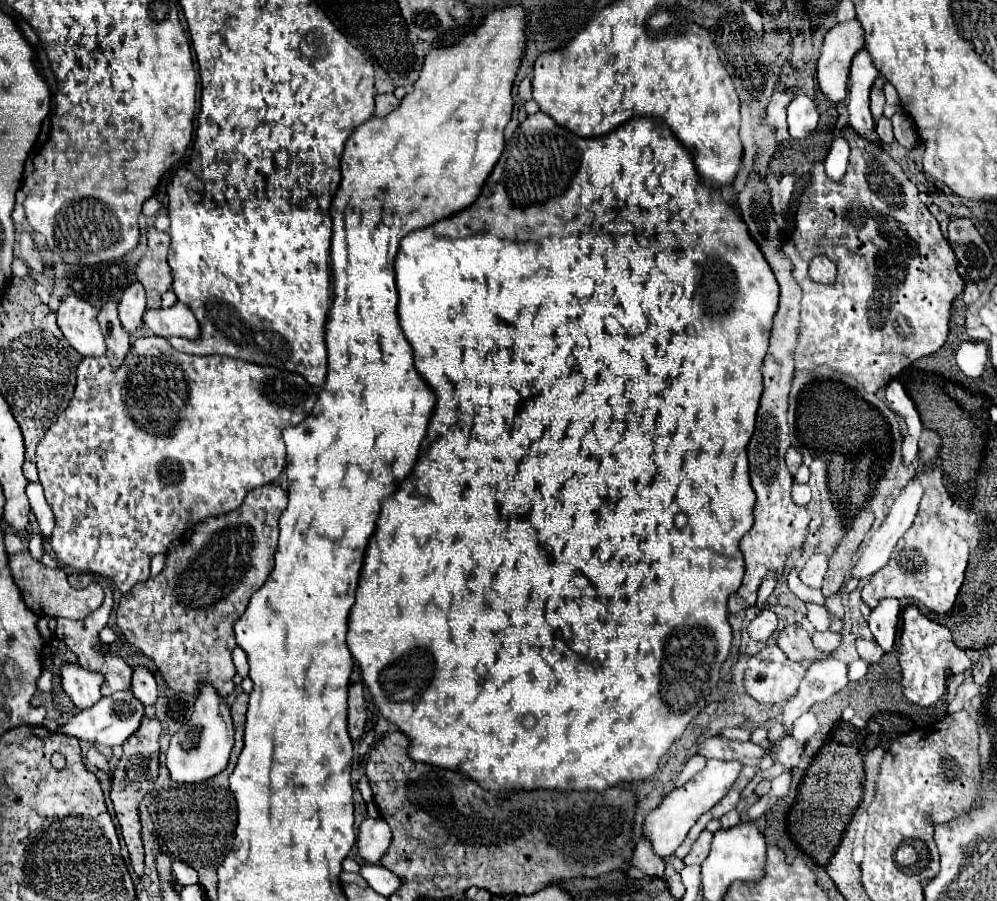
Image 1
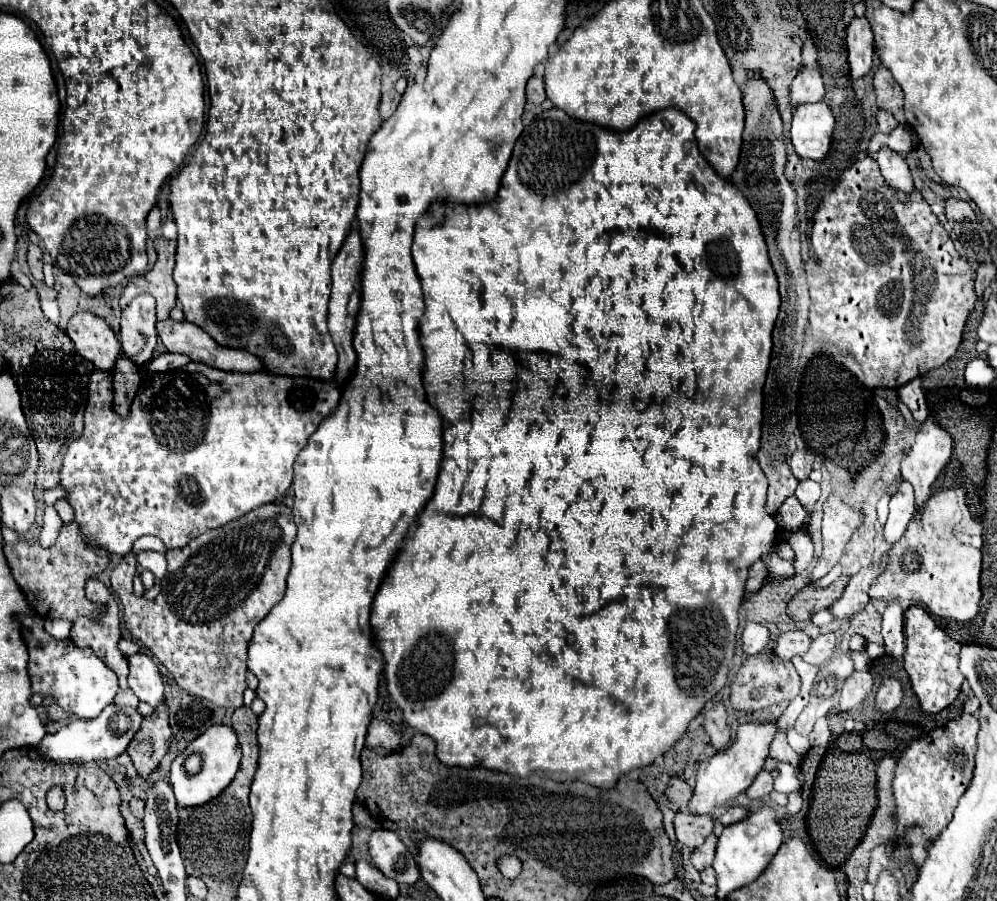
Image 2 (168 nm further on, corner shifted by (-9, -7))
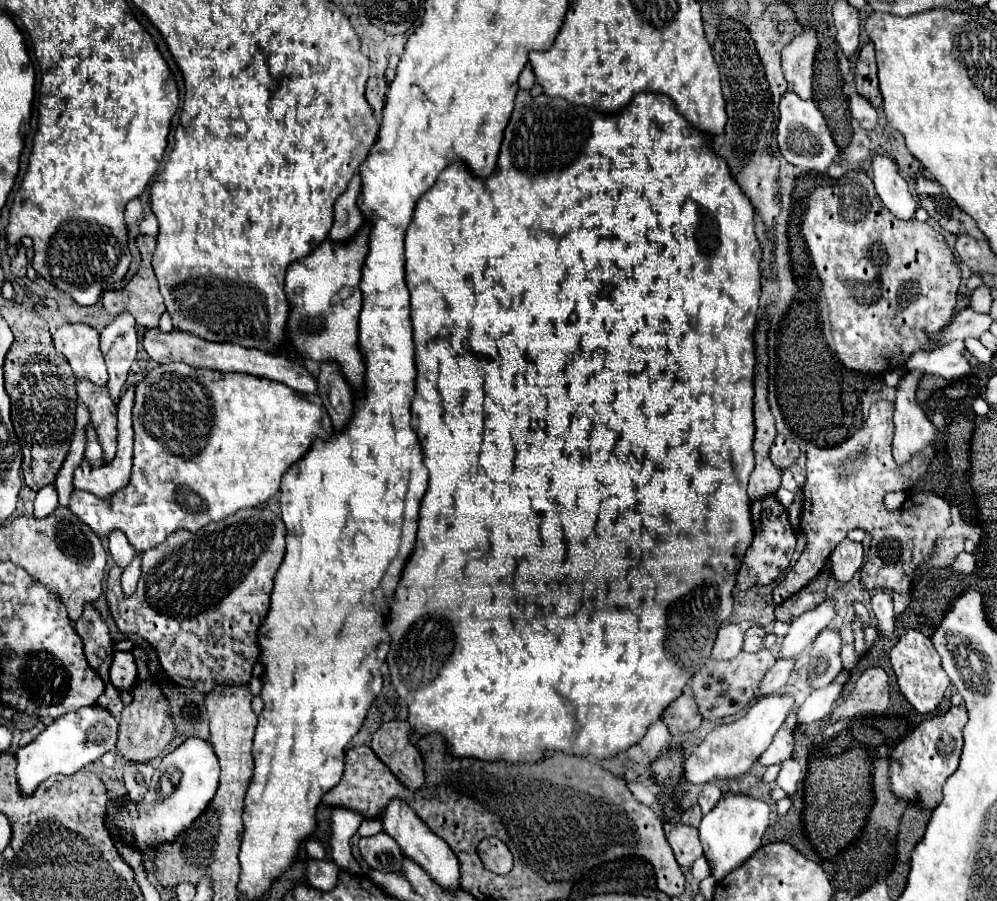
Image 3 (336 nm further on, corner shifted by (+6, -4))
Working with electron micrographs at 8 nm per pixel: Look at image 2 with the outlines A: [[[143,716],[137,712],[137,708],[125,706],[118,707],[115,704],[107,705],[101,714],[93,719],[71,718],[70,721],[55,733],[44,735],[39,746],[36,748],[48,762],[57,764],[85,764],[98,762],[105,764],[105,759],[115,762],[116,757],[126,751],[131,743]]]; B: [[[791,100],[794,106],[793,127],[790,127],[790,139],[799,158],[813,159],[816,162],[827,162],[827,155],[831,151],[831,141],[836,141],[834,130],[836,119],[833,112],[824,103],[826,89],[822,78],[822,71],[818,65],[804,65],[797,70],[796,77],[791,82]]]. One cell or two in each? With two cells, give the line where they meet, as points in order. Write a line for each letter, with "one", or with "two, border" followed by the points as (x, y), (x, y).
A: one
B: two, border (823, 100), (800, 102), (794, 106)

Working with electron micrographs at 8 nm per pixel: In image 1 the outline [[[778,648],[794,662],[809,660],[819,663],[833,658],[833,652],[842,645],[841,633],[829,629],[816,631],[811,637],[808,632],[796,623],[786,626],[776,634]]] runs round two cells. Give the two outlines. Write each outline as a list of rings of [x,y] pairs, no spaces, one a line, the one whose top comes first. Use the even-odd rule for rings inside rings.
[[[796,623],[786,626],[776,636],[778,648],[794,662],[802,663],[809,660],[812,663],[819,663],[833,658],[833,653],[815,648],[811,635]]]
[[[829,629],[816,631],[811,639],[815,648],[830,653],[837,651],[842,645],[841,633],[836,633]]]

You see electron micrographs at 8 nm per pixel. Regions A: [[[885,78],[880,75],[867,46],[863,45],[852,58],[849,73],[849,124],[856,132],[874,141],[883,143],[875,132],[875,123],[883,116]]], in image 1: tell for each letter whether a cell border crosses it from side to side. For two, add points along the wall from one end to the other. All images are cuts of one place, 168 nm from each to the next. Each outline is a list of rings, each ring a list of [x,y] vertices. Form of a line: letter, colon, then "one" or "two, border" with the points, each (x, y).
A: two, border (880, 75), (873, 82), (868, 95), (870, 100), (868, 106), (874, 123)

